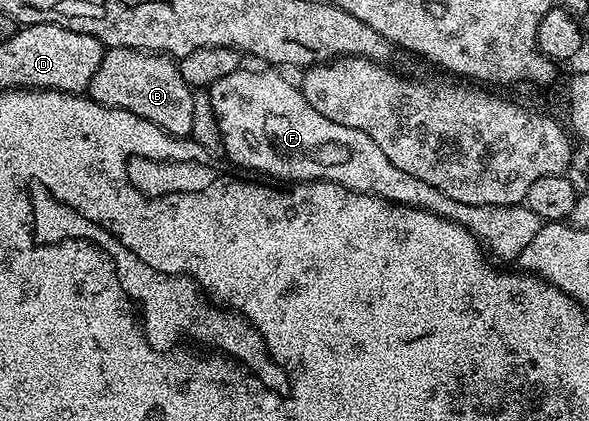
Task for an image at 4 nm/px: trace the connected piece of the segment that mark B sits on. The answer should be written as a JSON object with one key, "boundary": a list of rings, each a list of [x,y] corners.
{"boundary":[[[129,47],[108,48],[93,75],[89,95],[103,106],[112,105],[141,115],[141,119],[149,119],[149,123],[161,127],[172,138],[191,137],[196,94],[183,78],[178,64],[166,53],[149,53],[145,49]]]}

